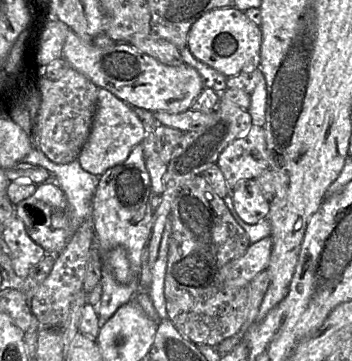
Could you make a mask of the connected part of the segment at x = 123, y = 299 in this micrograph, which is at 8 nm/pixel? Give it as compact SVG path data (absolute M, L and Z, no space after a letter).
M104 267L101 284L103 288L101 300L97 306L93 307L102 322L112 317L119 307L133 301L140 289L138 278L132 284L123 285L118 283Z

